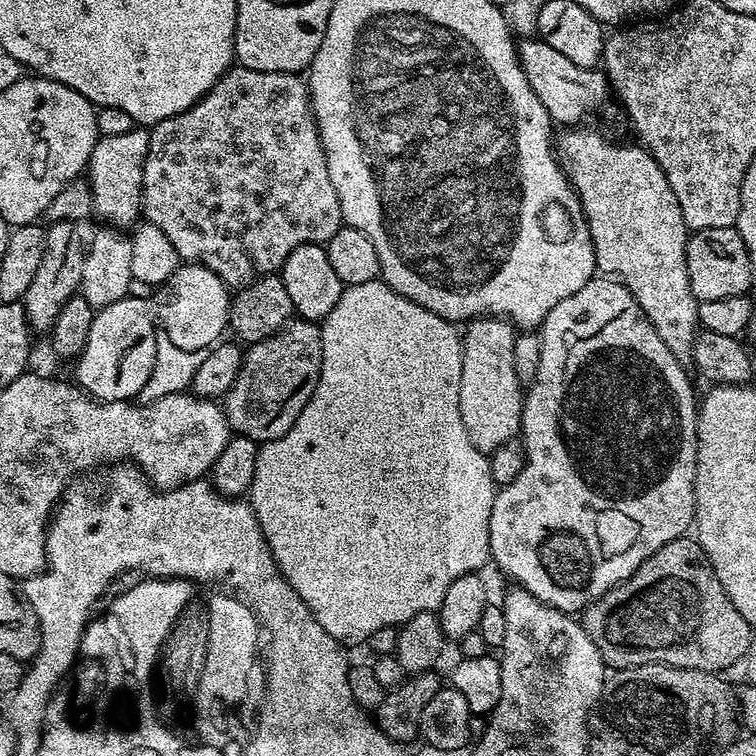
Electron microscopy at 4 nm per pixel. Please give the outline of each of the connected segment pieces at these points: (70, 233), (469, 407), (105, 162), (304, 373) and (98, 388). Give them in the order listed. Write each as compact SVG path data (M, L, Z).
M72 222L48 224L44 233L42 263L38 265L34 279L30 281L30 290L26 290L22 301L29 329L37 333L38 331L47 333L52 327L54 318L58 318L62 306L66 306L68 299L80 291L86 244L85 241L80 241L76 228L77 225Z
M477 318L469 320L465 328L468 329L463 329L462 332L464 349L462 350L462 382L458 386L458 410L462 414L462 426L466 426L466 434L470 438L472 445L482 453L491 454L494 450L498 450L498 446L502 446L502 442L510 442L520 436L520 419L522 418L522 410L524 409L525 393L522 391L518 374L514 370L514 342L516 341L518 332L513 325L503 318Z
M134 126L126 134L100 136L96 145L100 148L100 209L94 213L95 219L105 225L121 230L128 230L137 223L130 216L114 216L116 212L124 214L142 214L140 207L140 191L142 190L142 170L148 153L149 129L144 126Z
M293 319L270 338L249 345L241 355L234 384L222 398L229 429L257 444L280 438L290 430L297 414L312 396L320 376L322 340L315 321Z
M129 294L110 306L99 309L90 322L86 346L74 361L75 383L95 400L132 400L140 396L146 378L156 361L157 321L153 305L140 296Z

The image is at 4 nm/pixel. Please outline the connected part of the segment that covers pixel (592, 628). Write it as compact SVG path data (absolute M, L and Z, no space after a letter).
M692 538L666 542L662 550L650 554L650 558L646 558L646 562L642 562L630 578L614 585L584 609L582 623L594 646L598 646L605 665L612 670L637 668L643 664L665 664L720 674L725 671L723 668L731 664L739 665L743 661L754 639L754 629L748 625L746 618L742 618L742 614L738 614L726 590L722 590L722 582L718 582L708 555Z

